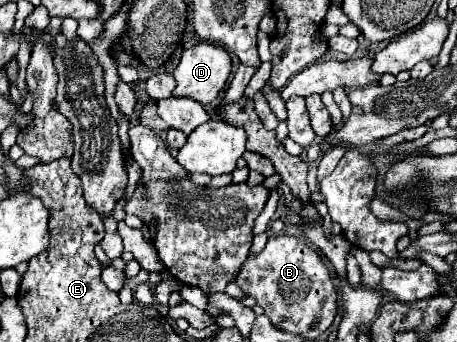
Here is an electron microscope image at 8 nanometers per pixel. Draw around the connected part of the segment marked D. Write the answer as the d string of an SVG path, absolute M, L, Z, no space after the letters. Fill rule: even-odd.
M201 42L193 48L183 50L177 68L173 70L173 78L177 80L177 88L173 90L173 96L185 96L185 98L193 98L201 104L211 104L219 98L219 92L225 88L225 82L231 74L231 58L227 54L225 48L215 46L215 44L207 44Z

